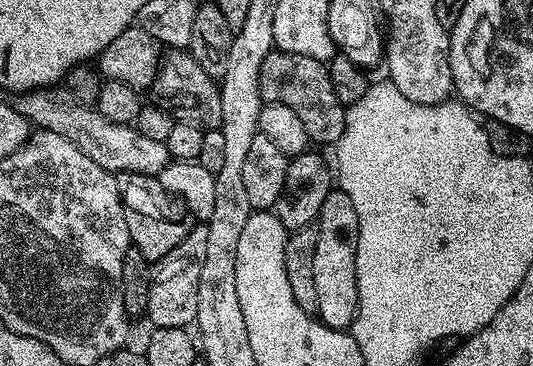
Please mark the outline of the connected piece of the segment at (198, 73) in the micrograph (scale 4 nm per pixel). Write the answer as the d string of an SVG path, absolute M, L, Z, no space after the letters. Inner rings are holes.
M169 49L167 51L166 61L161 65L160 71L157 72L156 78L151 84L151 94L151 101L155 105L167 110L176 121L182 124L194 124L202 131L218 130L222 124L222 96L220 95L217 79L205 72L198 64L198 60L194 60L187 49Z

